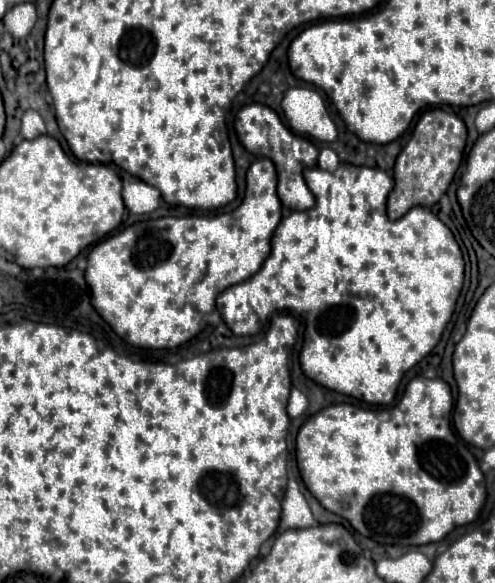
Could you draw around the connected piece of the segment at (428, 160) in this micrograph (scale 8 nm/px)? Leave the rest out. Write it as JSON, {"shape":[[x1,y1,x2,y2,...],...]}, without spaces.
{"shape":[[431,108,421,114,409,144,395,162,395,188,387,196,389,220,399,220,413,206,433,206,439,202,463,160,465,140,467,128,459,116,441,108]]}

